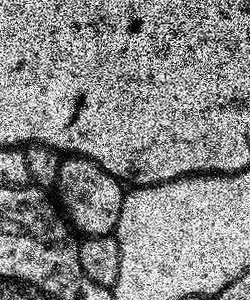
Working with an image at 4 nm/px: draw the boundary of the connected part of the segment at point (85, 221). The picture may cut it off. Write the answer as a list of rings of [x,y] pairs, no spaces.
[[[68,156],[61,160],[58,186],[60,185],[61,198],[59,197],[59,200],[62,202],[71,224],[84,235],[115,230],[122,199],[126,192],[125,186],[120,186],[119,179],[121,180],[121,178],[113,170],[101,165],[94,157]]]

